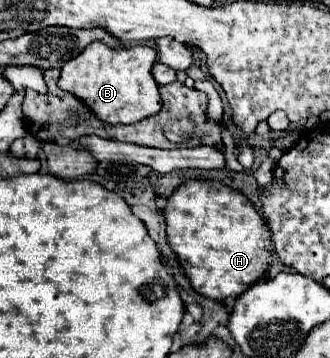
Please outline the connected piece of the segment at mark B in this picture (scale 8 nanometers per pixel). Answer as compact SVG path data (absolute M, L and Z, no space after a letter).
M94 41L78 57L64 63L58 85L80 97L106 123L136 123L162 109L158 83L152 75L154 63L156 51L148 45L114 49L102 41Z

